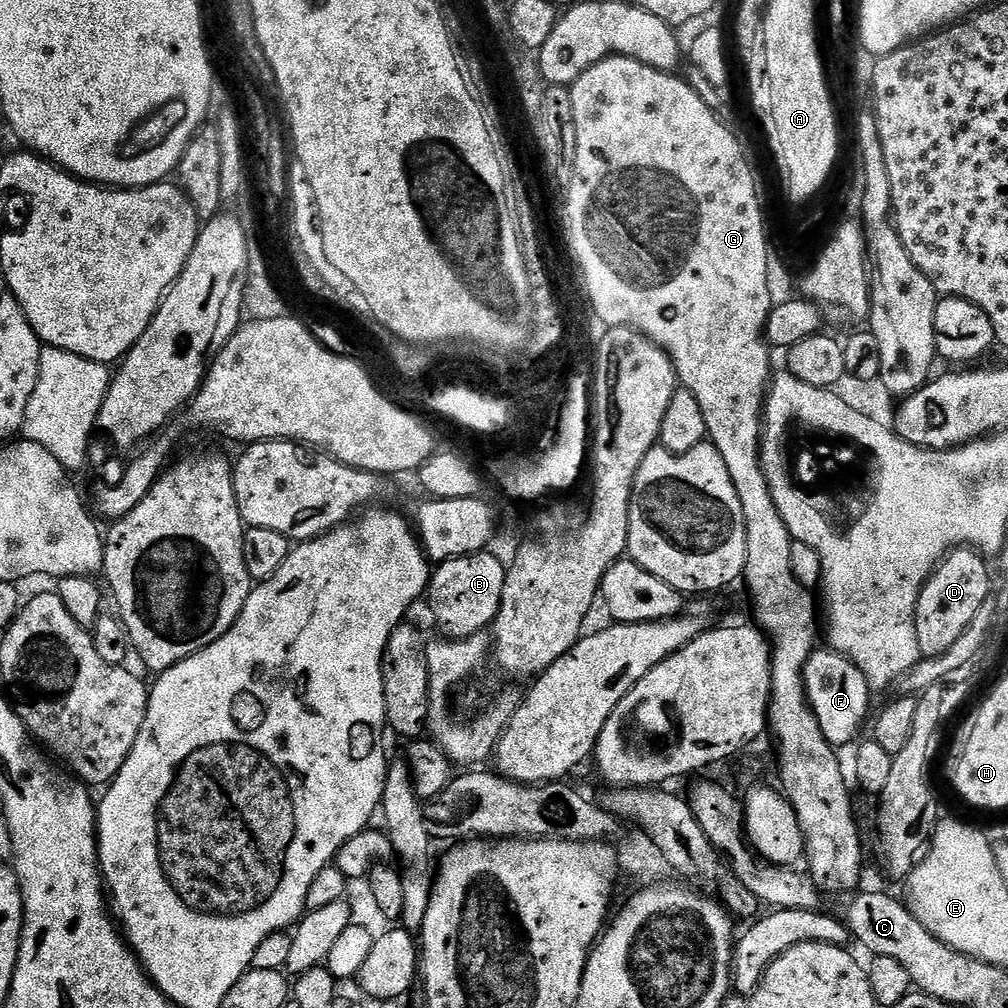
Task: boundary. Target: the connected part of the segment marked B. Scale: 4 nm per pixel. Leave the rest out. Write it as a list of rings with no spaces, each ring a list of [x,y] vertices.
[[[485,550],[435,565],[428,581],[426,601],[432,607],[432,616],[445,637],[464,640],[468,636],[481,635],[496,619],[502,602],[506,564],[490,553]]]

